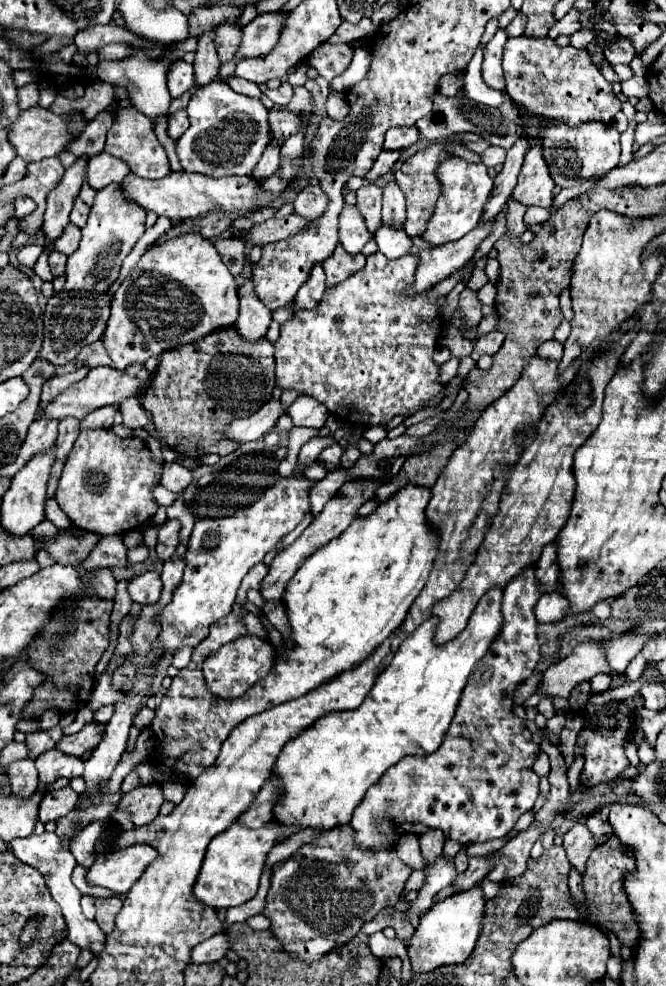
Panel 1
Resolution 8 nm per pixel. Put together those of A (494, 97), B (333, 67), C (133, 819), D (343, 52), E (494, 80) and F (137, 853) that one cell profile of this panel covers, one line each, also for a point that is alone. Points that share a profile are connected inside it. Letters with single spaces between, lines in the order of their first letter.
A
B D
C
E
F

